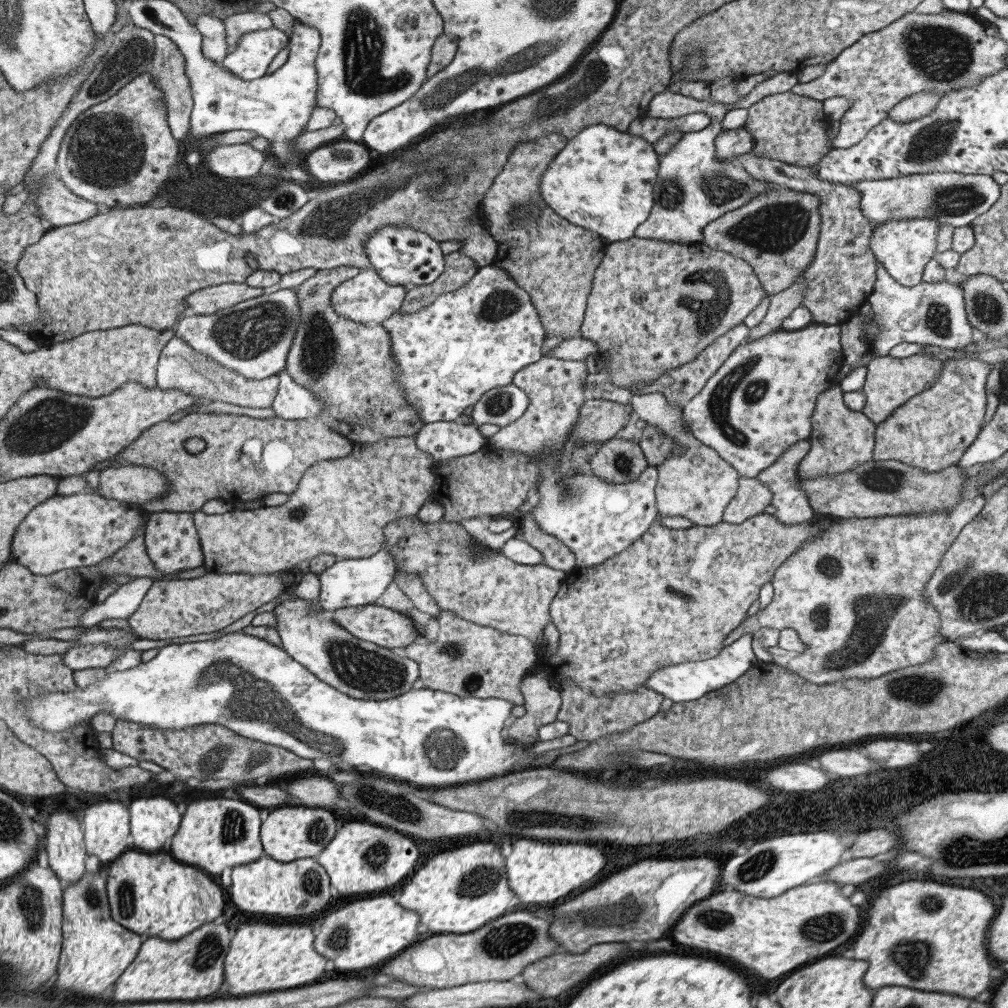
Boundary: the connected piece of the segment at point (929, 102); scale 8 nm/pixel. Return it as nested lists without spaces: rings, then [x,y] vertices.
[[[931,92],[910,94],[896,102],[887,114],[895,122],[909,122],[931,112],[936,107],[938,94]]]

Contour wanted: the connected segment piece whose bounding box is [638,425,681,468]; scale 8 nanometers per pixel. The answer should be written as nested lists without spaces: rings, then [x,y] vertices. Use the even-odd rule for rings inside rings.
[[[646,425],[641,429],[641,438],[638,441],[643,458],[648,466],[656,468],[665,458],[679,454],[681,449],[671,439],[661,435],[655,427]]]

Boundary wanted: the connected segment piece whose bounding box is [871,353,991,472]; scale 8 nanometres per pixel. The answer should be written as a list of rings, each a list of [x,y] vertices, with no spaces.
[[[947,353],[938,379],[928,390],[909,398],[904,405],[899,406],[876,426],[872,461],[899,461],[925,472],[937,472],[957,463],[982,428],[985,416],[985,378],[989,374],[989,368],[990,364],[980,359],[965,357],[959,360],[953,358],[952,353]]]

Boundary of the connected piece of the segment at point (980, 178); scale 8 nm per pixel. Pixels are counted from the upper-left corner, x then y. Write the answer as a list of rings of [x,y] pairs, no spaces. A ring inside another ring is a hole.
[[[922,172],[902,174],[897,178],[862,180],[849,184],[861,193],[860,209],[872,229],[883,222],[902,218],[928,218],[953,228],[968,227],[973,219],[984,214],[999,198],[1000,186],[990,175],[957,172]]]

